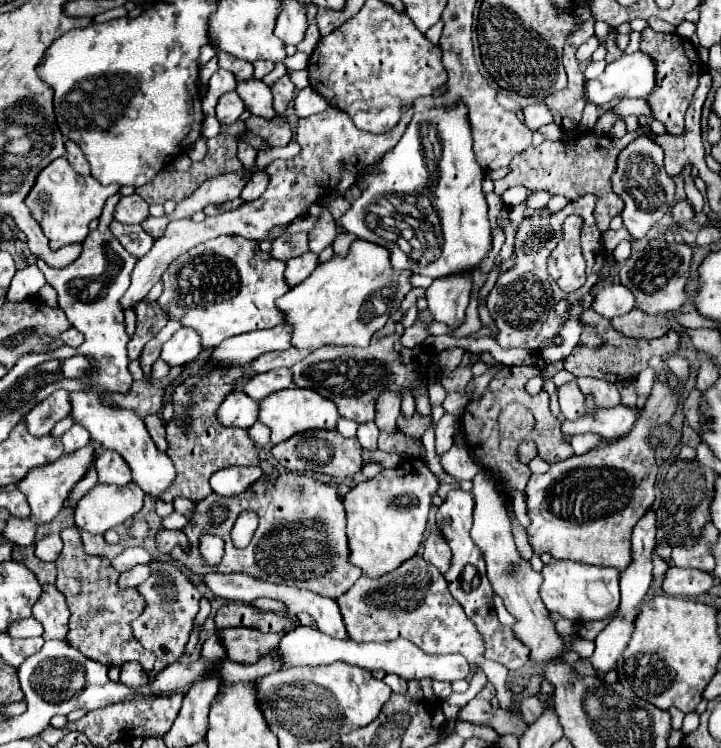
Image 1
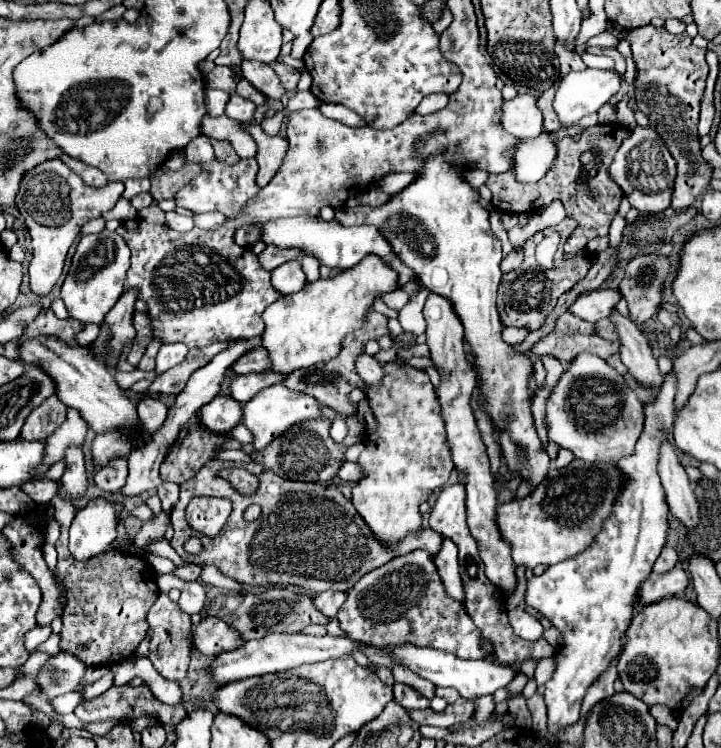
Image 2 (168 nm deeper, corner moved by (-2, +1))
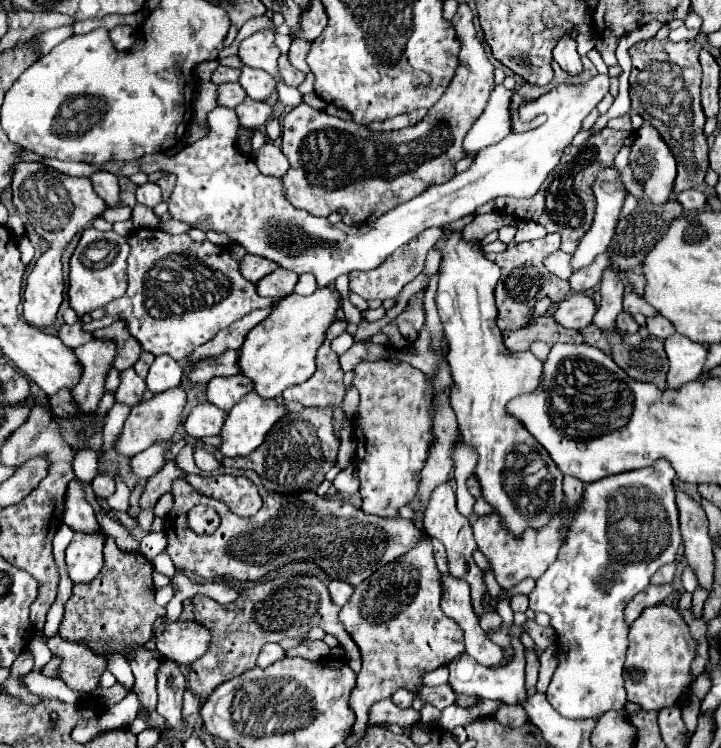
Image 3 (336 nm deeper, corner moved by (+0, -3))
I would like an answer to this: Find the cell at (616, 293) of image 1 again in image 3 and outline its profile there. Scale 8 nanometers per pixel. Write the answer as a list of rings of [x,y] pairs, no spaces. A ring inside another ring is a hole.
[[[571,294],[565,300],[555,304],[553,318],[563,328],[579,330],[579,328],[593,322],[595,312],[597,312],[597,306],[595,306],[591,296],[587,296],[587,294]]]

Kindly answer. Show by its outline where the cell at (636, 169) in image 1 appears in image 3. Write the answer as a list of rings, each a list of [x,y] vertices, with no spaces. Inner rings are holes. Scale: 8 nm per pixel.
[[[643,124],[637,130],[629,162],[633,164],[635,176],[643,180],[645,196],[655,204],[665,204],[673,192],[677,162],[651,124]]]

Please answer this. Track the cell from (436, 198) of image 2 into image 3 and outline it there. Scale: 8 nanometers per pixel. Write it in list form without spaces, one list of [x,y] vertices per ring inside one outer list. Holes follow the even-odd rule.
[[[453,232],[449,240],[439,240],[437,246],[441,248],[441,276],[439,276],[439,290],[435,296],[437,312],[443,322],[445,338],[449,342],[449,356],[447,362],[451,366],[451,408],[457,414],[459,430],[463,436],[463,442],[477,450],[479,462],[475,466],[475,476],[481,484],[481,494],[487,500],[487,504],[493,506],[495,514],[499,514],[501,524],[505,530],[515,536],[517,540],[523,536],[527,528],[541,530],[545,528],[555,514],[561,512],[563,504],[563,474],[553,464],[549,452],[511,416],[505,412],[505,404],[519,396],[519,392],[531,392],[531,388],[537,386],[537,380],[541,376],[543,362],[531,354],[531,352],[507,352],[503,344],[501,330],[497,328],[497,308],[493,298],[493,288],[499,280],[499,266],[495,262],[489,262],[483,256],[481,248],[475,248],[473,242],[461,240],[461,232]]]

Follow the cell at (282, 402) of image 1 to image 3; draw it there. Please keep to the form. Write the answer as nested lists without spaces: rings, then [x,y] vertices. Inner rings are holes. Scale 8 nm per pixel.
[[[255,392],[245,394],[229,412],[227,418],[223,422],[223,428],[219,432],[221,444],[217,446],[217,450],[227,456],[227,458],[235,458],[235,456],[247,456],[249,452],[253,452],[261,442],[263,436],[271,430],[271,426],[285,414],[285,408],[279,406],[275,400],[263,400],[261,396],[255,396]]]

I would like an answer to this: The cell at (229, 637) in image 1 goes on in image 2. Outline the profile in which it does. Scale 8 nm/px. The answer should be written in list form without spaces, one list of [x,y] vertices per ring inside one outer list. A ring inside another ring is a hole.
[[[207,616],[193,626],[193,644],[205,656],[217,656],[217,652],[241,648],[245,640],[233,626],[215,616]]]

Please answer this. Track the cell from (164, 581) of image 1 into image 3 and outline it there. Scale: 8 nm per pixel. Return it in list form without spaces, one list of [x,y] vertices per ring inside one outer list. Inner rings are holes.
[[[163,658],[163,666],[157,670],[157,712],[165,718],[167,732],[181,732],[185,722],[181,714],[183,692],[187,690],[187,680],[173,660]]]

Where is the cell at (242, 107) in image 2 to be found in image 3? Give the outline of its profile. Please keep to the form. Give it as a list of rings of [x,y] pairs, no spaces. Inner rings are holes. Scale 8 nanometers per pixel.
[[[245,98],[237,108],[235,108],[239,122],[243,128],[261,128],[265,126],[265,122],[273,116],[273,106],[267,102],[259,102],[253,98]]]

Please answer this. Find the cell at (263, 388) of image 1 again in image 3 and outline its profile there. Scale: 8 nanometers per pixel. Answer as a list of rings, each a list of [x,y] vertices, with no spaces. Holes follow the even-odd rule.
[[[217,376],[211,378],[207,384],[207,402],[211,402],[213,406],[221,408],[221,410],[229,410],[239,398],[243,398],[245,394],[251,392],[251,380],[247,380],[245,376]]]

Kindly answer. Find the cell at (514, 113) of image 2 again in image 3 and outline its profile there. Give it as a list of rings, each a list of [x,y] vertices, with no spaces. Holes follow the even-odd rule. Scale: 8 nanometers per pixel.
[[[503,84],[493,86],[483,114],[465,136],[465,142],[463,142],[465,156],[463,160],[457,162],[457,172],[467,170],[481,148],[491,146],[503,140],[507,134],[511,134],[509,98],[511,98],[511,90],[507,90]]]

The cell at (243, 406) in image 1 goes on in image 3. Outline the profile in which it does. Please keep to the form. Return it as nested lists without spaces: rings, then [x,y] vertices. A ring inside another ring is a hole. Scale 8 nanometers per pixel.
[[[201,402],[197,404],[191,414],[185,420],[185,432],[191,438],[205,438],[205,436],[217,436],[223,426],[223,418],[227,412],[215,408],[213,404]]]

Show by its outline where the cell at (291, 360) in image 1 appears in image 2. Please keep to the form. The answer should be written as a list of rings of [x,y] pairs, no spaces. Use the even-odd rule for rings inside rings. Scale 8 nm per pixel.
[[[253,348],[251,352],[247,352],[245,356],[241,356],[241,360],[237,360],[237,364],[231,368],[237,374],[249,374],[249,372],[265,372],[271,368],[269,364],[269,352],[265,348]]]

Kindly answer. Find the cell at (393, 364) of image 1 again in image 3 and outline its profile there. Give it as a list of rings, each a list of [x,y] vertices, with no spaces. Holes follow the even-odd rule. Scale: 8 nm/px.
[[[335,320],[327,328],[327,336],[317,350],[317,372],[307,382],[287,388],[283,392],[285,400],[293,400],[303,406],[341,406],[341,400],[345,396],[343,370],[339,366],[337,354],[329,346],[331,340],[341,332],[345,332],[345,322]]]

